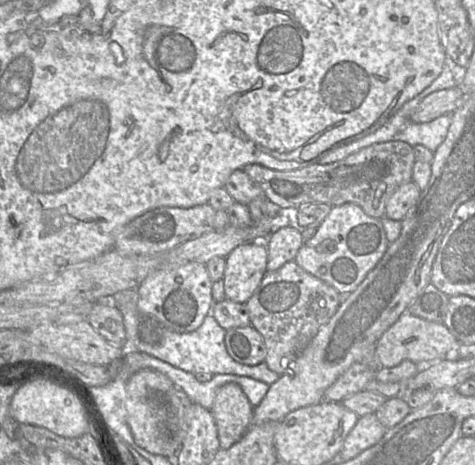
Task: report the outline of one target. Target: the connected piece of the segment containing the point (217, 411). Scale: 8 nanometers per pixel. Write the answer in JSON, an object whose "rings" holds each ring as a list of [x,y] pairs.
{"rings":[[[236,383],[221,386],[215,397],[213,414],[221,449],[235,444],[252,425],[254,407]]]}

